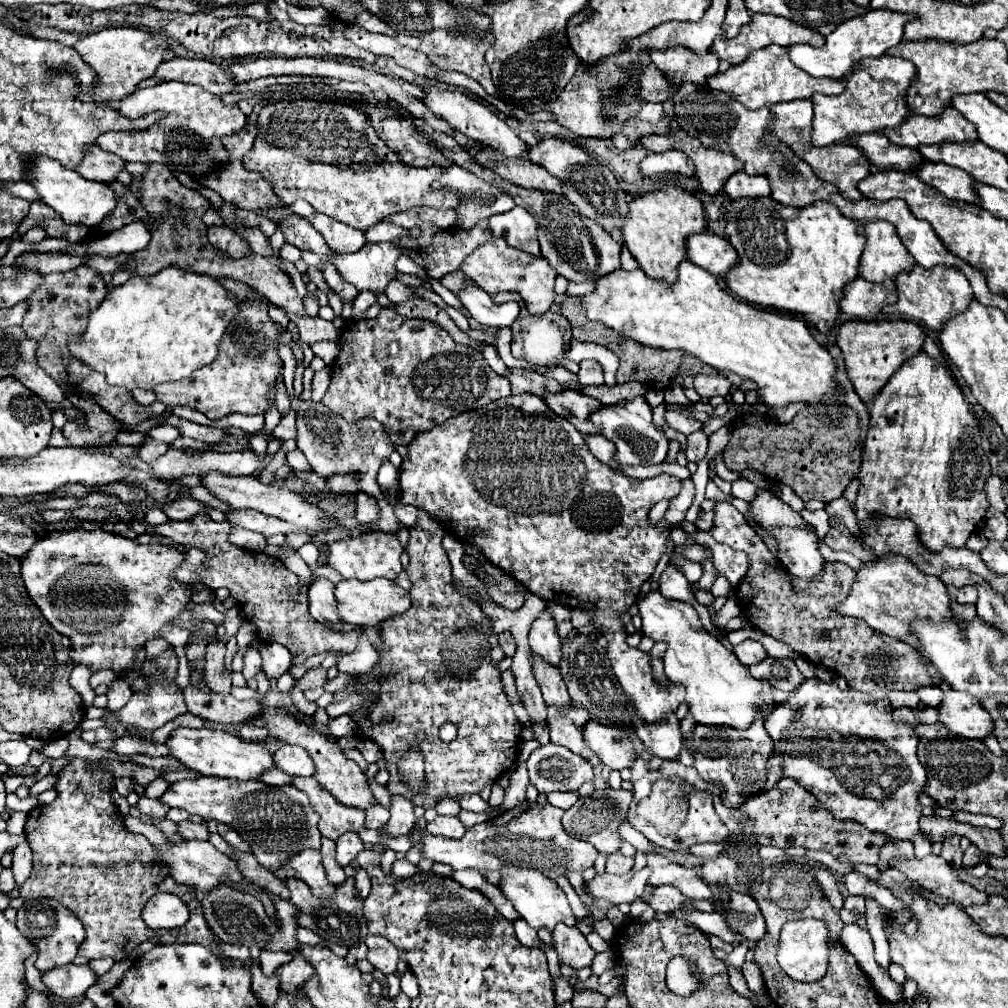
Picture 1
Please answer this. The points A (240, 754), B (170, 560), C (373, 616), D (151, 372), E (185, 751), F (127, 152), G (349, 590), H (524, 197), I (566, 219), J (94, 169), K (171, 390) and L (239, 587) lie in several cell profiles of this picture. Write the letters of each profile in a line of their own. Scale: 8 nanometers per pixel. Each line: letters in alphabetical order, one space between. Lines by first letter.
A E
B
C G
D
F
H I
J
K
L

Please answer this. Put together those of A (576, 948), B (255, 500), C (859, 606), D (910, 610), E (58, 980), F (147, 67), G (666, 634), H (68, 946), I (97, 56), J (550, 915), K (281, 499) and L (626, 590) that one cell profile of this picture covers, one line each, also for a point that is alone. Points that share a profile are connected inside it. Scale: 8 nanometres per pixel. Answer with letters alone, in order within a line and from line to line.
A
B K
C D
E
F I
G
H
J
L

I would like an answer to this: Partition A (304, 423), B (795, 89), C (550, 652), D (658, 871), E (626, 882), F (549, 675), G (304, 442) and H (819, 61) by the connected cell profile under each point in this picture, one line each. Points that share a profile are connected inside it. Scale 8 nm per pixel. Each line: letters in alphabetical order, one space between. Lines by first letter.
A G
B
C
D
E
F
H

